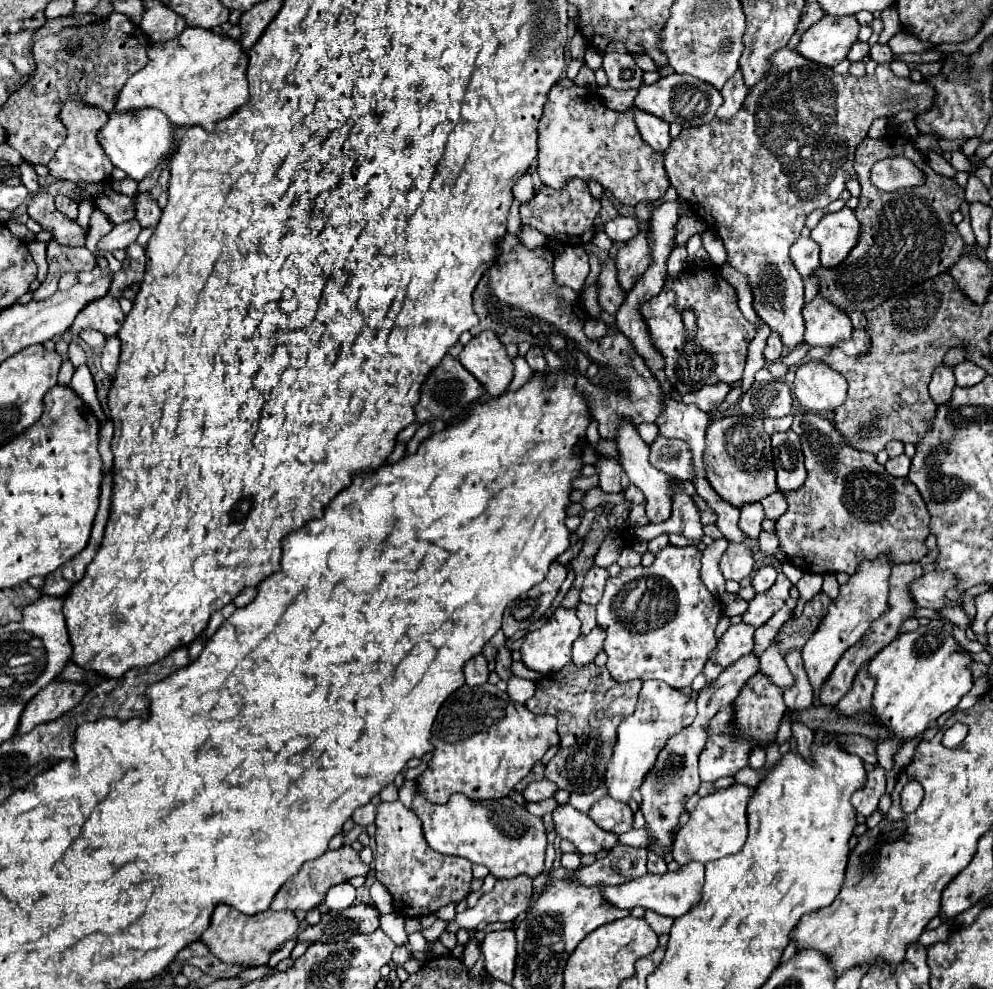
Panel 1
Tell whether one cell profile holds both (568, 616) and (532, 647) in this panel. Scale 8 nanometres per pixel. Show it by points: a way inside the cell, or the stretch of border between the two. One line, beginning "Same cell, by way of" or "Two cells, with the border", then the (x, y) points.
Same cell, by way of (555, 640)

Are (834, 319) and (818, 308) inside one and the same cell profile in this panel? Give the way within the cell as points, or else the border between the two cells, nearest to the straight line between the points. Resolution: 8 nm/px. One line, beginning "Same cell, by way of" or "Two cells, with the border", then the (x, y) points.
Same cell, by way of (825, 318)

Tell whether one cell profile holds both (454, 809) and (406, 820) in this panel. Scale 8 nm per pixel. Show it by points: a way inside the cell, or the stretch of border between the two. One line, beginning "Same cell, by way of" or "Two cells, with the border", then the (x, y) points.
Two cells, with the border (411, 808), (421, 821), (424, 839), (426, 839), (430, 849), (444, 855), (463, 857), (473, 864)

